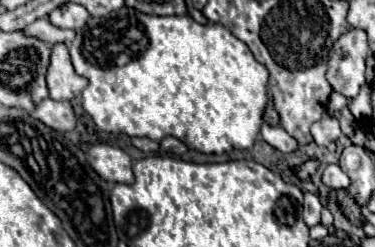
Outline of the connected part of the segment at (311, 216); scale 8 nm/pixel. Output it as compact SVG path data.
M305 193L305 201L303 201L303 221L307 223L307 227L317 225L321 219L321 203L313 193Z

